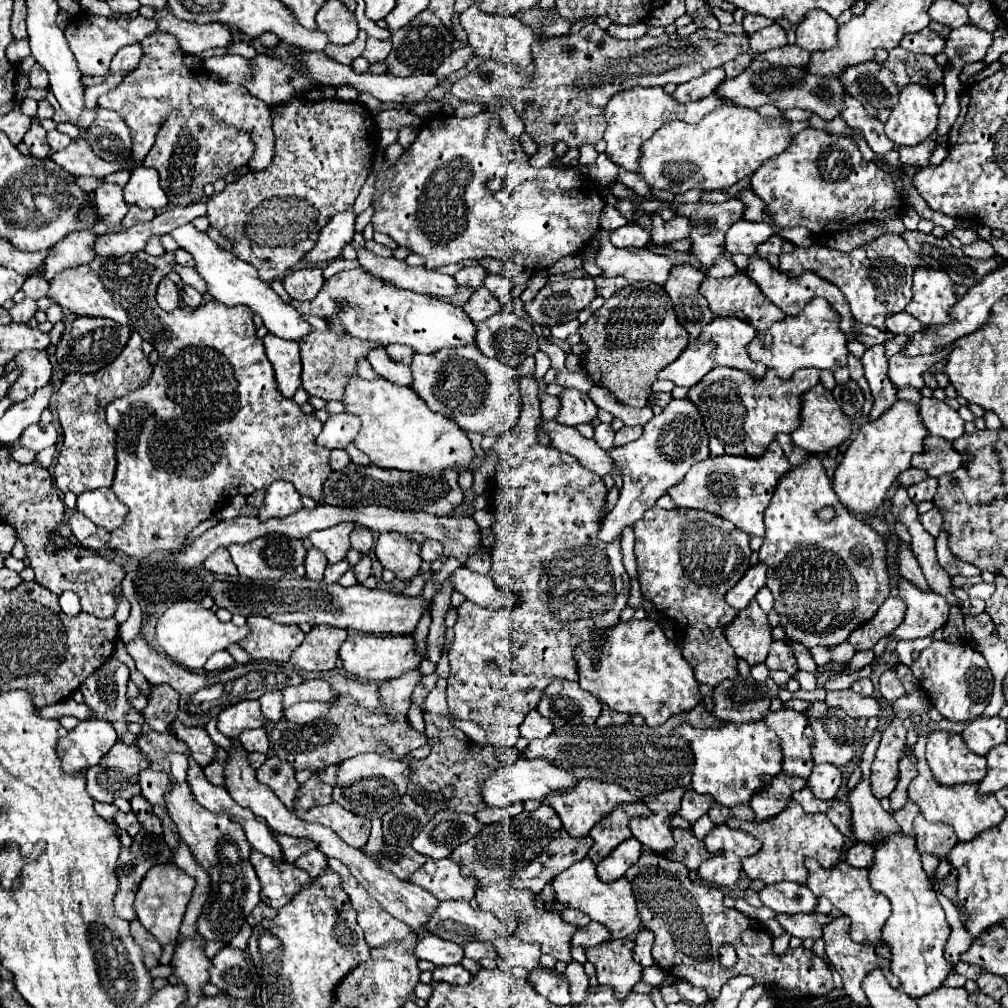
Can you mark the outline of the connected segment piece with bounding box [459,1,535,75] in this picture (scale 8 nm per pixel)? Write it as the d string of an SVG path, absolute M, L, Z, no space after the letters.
M473 1L473 5L469 9L465 9L461 13L461 25L467 31L467 39L469 45L473 47L475 55L481 57L491 57L495 61L515 61L517 65L521 65L529 75L533 73L533 55L531 55L531 45L535 43L535 33L529 25L521 23L517 17L513 15L492 15L483 13L479 9L479 3Z

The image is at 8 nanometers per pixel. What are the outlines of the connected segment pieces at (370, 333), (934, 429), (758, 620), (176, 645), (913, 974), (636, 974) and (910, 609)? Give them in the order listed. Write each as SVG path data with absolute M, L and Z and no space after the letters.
M363 267L333 275L323 283L321 291L311 301L291 299L289 303L303 315L315 315L325 321L331 321L337 315L341 327L353 337L379 345L403 343L413 347L417 353L437 353L443 347L461 347L473 343L477 333L469 315L465 315L461 307L437 297L399 289L367 273Z
M935 397L921 399L919 415L921 415L921 421L925 423L929 435L937 435L937 437L955 441L965 433L963 431L965 421L959 417L959 413L955 409L951 409L945 401L939 401Z
M753 599L753 603L749 603L749 607L745 607L725 629L725 637L739 659L757 665L763 663L769 653L769 645L773 643L771 631L773 627L769 625L767 613L759 607L757 599Z
M177 601L159 617L155 627L155 641L165 653L165 659L185 669L199 671L203 669L209 655L213 655L215 651L223 651L231 643L239 643L247 633L249 633L249 625L235 627L231 621L229 623L219 621L213 611L203 609L195 601Z
M893 833L877 839L871 847L875 853L867 869L869 883L891 901L891 917L883 927L883 943L891 953L891 971L899 977L901 989L907 995L923 997L941 987L951 973L951 965L943 959L951 927L921 867L921 853L915 847L915 839L905 833Z
M627 937L625 941L603 941L595 947L585 947L587 959L597 969L597 979L601 985L615 989L617 997L623 999L631 987L641 981L641 965L633 959L635 941Z
M899 577L897 579L897 591L899 599L907 605L907 615L903 623L891 631L891 635L883 637L875 647L873 653L881 657L889 643L899 639L917 639L917 637L929 637L935 629L943 627L949 615L949 605L943 595L935 591L921 591L919 587L913 587L909 579Z

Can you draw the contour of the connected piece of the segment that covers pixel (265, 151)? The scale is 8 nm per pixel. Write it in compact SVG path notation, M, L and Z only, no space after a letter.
M155 31L147 35L141 41L143 57L137 69L127 75L115 89L101 95L97 99L99 107L119 111L125 121L129 121L129 127L133 131L133 159L143 161L149 149L153 147L157 139L157 131L163 127L165 119L171 115L171 111L177 111L181 117L189 117L197 109L211 111L215 123L231 125L239 131L247 131L253 139L255 151L247 163L249 171L263 171L273 161L273 147L275 147L275 135L271 129L271 109L269 105L261 103L261 99L255 99L247 93L247 89L239 83L223 83L213 81L205 71L189 69L183 65L183 51L169 33Z

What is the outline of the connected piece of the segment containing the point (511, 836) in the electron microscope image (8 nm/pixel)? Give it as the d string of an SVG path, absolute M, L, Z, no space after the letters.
M541 805L537 811L523 811L505 823L487 825L479 835L459 845L451 859L461 865L463 875L475 877L481 883L507 879L517 889L529 889L539 893L555 875L587 857L593 839L589 835L573 839L563 827L557 813L549 805Z

